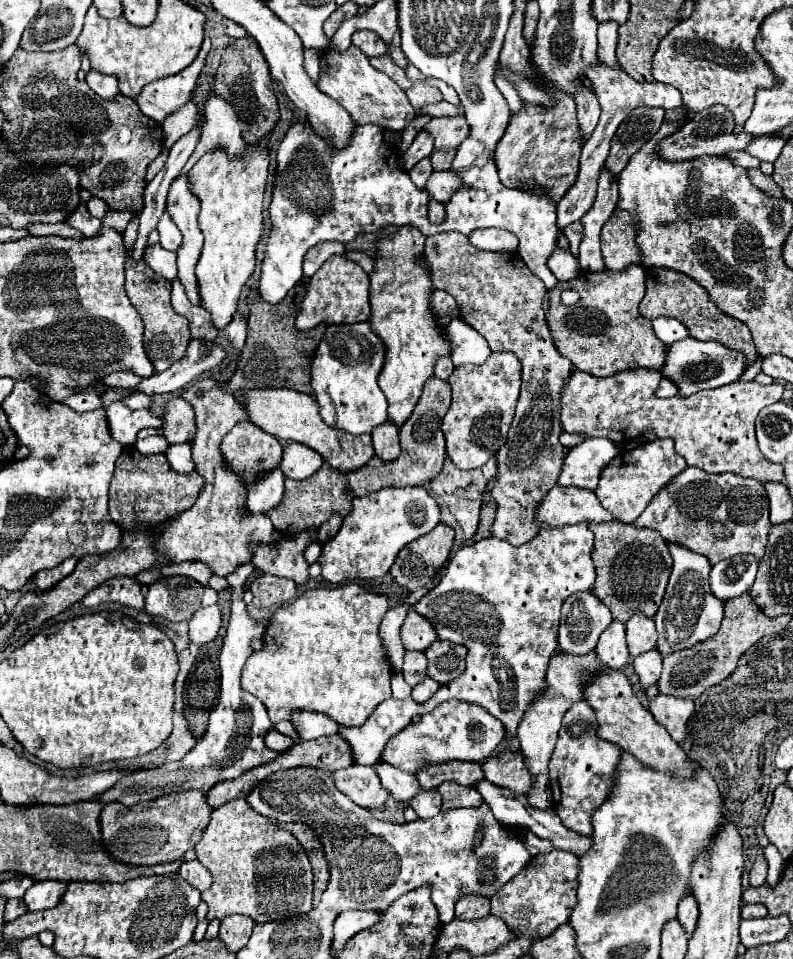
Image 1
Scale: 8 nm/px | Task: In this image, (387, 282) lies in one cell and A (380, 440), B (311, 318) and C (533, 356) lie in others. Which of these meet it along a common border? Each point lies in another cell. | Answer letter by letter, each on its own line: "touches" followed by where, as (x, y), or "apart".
A: touches (393, 422)
B: touches (368, 296)
C: touches (426, 264)

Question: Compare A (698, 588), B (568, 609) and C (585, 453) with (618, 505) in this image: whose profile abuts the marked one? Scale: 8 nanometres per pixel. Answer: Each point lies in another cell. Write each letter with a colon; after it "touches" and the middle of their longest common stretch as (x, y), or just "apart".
A: apart
B: apart
C: touches (604, 468)

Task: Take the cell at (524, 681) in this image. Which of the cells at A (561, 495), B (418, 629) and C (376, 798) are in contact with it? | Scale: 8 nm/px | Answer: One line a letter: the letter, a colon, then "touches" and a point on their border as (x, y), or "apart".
A: touches (563, 525)
B: touches (427, 620)
C: touches (364, 764)

